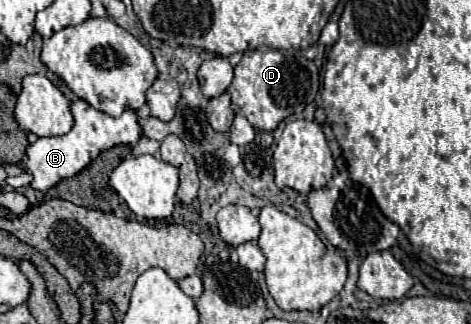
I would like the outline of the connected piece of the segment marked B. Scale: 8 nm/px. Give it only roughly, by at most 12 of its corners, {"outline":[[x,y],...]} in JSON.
{"outline":[[72,103],[74,127],[28,147],[30,187],[46,193],[102,151],[142,137],[136,113]]}

